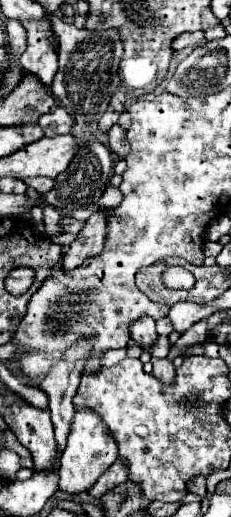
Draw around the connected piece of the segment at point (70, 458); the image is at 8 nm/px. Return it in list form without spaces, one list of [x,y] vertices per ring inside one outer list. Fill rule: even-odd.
[[[78,409],[72,417],[68,443],[60,457],[60,483],[58,483],[60,491],[82,493],[90,489],[96,483],[96,479],[116,459],[118,459],[118,445],[114,437],[110,437],[110,429],[106,429],[106,423],[102,421],[102,417],[98,417],[98,413],[94,413],[92,409]]]

